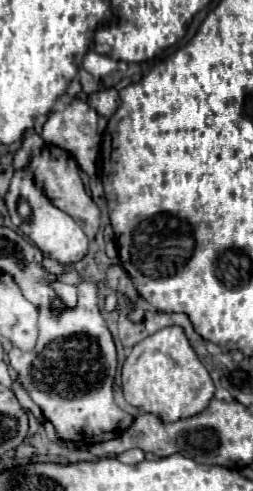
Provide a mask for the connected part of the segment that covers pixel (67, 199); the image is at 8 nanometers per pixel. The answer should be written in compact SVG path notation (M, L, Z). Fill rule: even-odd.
M46 144L42 148L42 152L36 158L32 158L32 162L30 162L28 168L34 172L36 182L46 192L46 196L54 202L54 206L58 206L60 210L64 210L66 214L70 214L78 224L82 224L82 230L86 232L86 236L94 238L96 232L98 232L98 228L100 228L100 208L86 194L84 184L80 180L80 172L78 172L76 160L66 150L62 150L58 146Z

